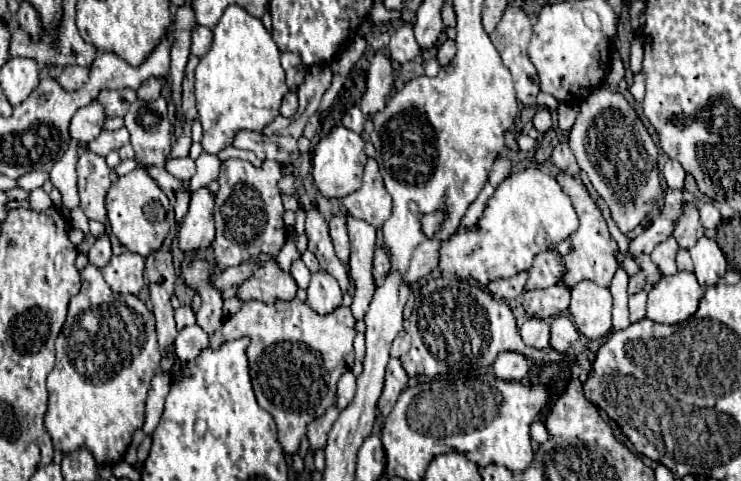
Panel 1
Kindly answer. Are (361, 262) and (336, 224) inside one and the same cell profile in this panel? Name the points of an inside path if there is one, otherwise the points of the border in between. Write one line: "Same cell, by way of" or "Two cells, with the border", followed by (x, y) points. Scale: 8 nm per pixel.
Two cells, with the border (340, 213), (343, 214), (343, 216), (345, 217), (346, 227), (348, 230), (349, 240), (351, 243), (351, 255), (349, 263), (347, 265)

